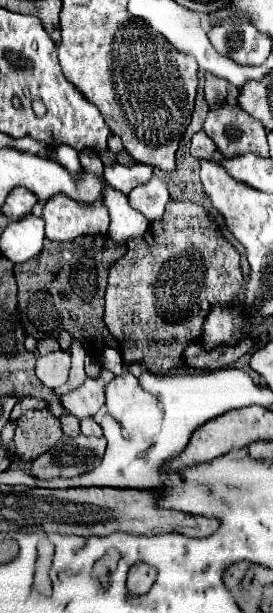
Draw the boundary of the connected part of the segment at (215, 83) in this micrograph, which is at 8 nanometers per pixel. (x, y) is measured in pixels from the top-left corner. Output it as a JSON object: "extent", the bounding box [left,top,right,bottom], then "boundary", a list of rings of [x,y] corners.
{"extent":[204,75,228,105],"boundary":[[[206,75],[206,85],[204,85],[204,93],[206,93],[206,101],[208,105],[218,105],[226,99],[226,91],[228,91],[228,83],[214,77],[214,75]]]}

